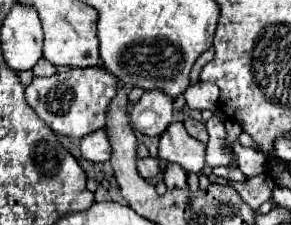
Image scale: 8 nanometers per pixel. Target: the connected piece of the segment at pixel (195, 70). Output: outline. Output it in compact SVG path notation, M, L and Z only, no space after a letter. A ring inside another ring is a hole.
M213 47L205 51L195 62L190 73L190 85L194 85L199 81L199 74L202 68L214 57Z

